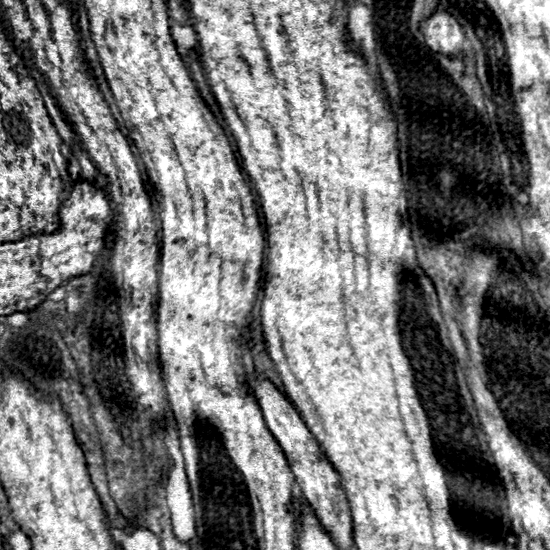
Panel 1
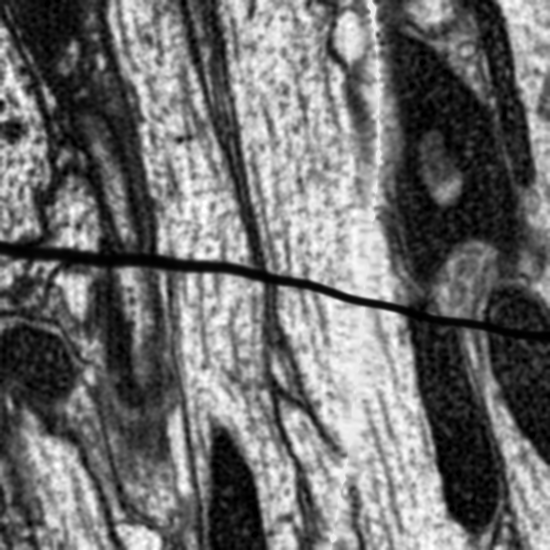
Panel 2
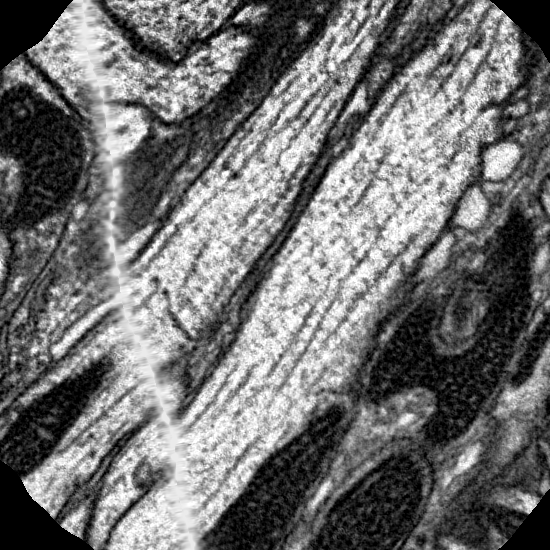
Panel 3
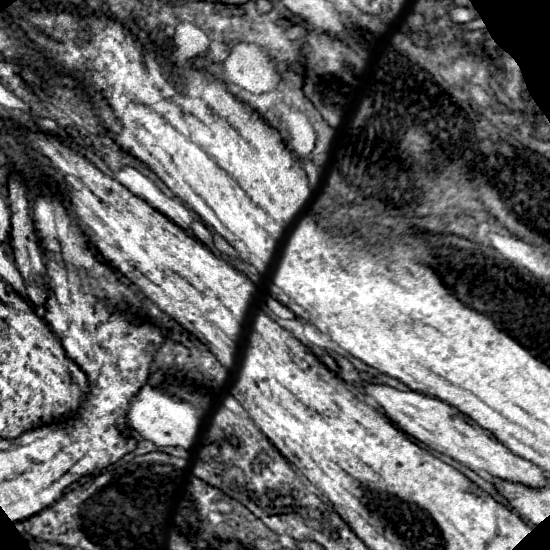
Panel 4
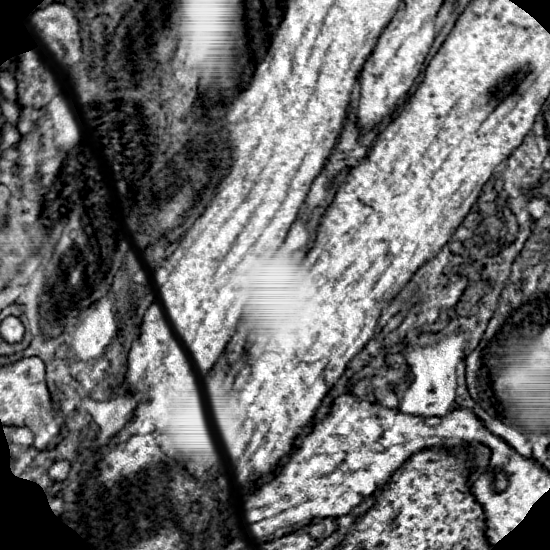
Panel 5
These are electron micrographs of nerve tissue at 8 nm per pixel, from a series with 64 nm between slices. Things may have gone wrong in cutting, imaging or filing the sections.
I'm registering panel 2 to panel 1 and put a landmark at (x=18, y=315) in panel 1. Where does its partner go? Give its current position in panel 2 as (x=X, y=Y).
(x=19, y=309)

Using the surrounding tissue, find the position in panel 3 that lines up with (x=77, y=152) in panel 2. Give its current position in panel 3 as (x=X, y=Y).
(x=255, y=25)

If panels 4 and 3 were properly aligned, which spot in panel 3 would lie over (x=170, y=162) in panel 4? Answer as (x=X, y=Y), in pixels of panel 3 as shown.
(x=379, y=135)

